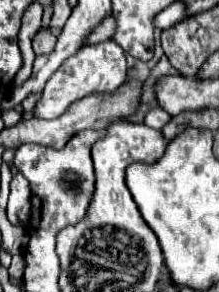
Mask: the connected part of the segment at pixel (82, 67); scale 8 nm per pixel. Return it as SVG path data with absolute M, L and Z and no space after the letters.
M108 39L98 45L86 45L76 55L68 57L58 67L58 71L50 77L50 81L46 83L46 87L42 91L42 99L34 109L34 115L44 117L44 119L58 117L60 113L64 113L64 109L68 109L70 103L82 99L82 97L88 97L90 93L116 91L124 81L126 81L126 53L124 53L124 49L120 49L120 45L116 41Z

